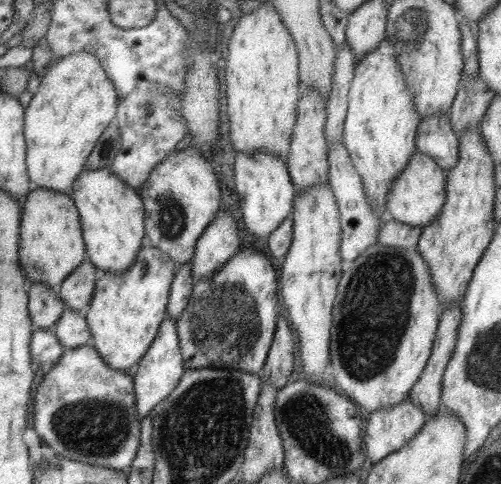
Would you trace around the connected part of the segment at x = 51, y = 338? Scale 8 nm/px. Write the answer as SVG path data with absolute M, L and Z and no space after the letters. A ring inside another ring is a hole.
M37 328L31 336L31 359L35 369L44 364L56 364L62 356L62 344L53 328Z

